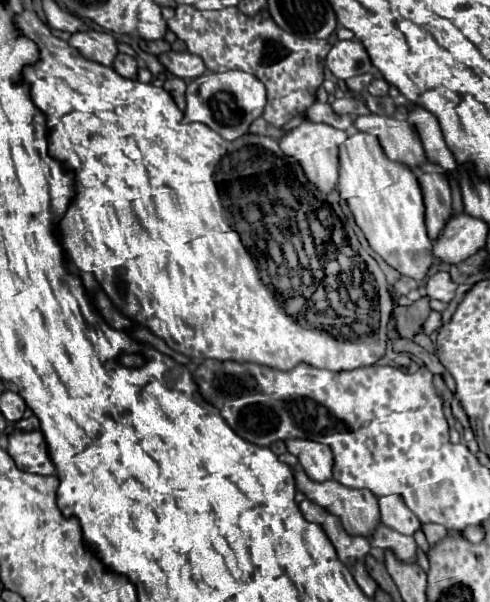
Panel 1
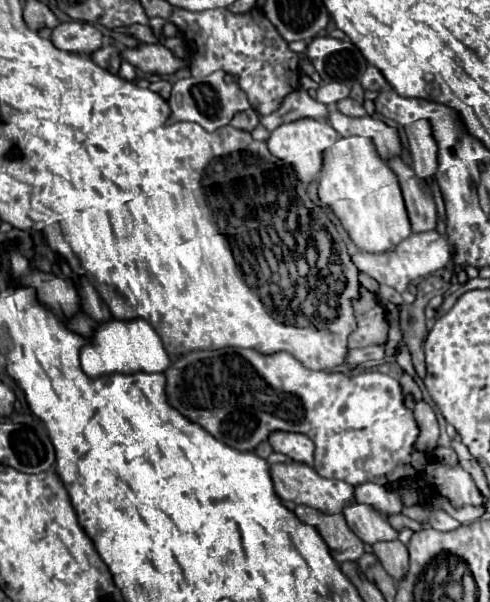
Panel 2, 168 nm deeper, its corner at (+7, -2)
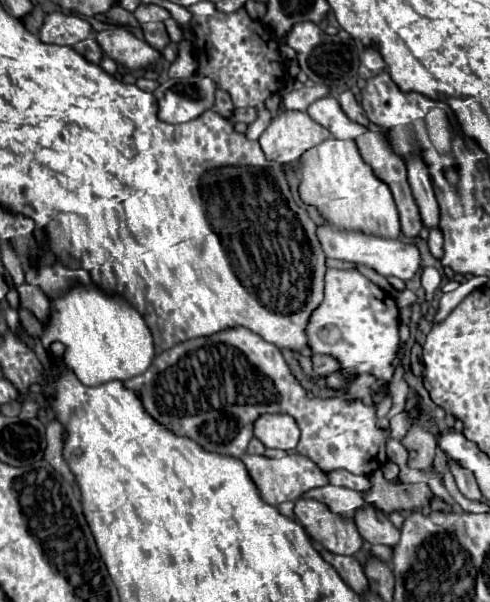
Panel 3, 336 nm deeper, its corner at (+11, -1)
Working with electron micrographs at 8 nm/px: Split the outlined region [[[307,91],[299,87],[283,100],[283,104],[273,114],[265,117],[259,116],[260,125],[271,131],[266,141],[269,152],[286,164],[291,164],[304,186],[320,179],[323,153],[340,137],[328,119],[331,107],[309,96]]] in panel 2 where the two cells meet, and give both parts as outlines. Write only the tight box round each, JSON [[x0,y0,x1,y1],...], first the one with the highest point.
[[259,87,331,131],[266,119,340,186]]

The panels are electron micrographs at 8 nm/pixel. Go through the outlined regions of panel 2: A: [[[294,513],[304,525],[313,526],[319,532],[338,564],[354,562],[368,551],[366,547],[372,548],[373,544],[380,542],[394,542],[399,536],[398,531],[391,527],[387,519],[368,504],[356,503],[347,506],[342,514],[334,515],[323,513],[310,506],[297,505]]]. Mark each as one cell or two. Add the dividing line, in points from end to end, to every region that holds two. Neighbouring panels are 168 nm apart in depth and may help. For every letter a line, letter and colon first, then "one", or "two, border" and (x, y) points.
A: two, border (342, 514), (348, 527), (366, 546)

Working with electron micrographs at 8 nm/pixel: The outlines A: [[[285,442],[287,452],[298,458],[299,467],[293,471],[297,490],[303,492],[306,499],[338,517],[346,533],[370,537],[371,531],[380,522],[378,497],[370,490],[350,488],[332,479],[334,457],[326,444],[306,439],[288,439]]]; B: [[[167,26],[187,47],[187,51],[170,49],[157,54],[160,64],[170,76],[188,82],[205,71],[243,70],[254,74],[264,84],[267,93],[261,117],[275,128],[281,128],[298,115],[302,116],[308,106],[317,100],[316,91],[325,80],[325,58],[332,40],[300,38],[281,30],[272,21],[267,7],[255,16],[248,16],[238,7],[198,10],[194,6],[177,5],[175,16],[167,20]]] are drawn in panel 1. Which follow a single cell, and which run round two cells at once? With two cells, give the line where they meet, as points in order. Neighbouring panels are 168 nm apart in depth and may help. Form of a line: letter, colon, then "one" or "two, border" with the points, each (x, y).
A: two, border (298, 467), (315, 481), (331, 479)
B: two, border (187, 51), (197, 55), (207, 70)

